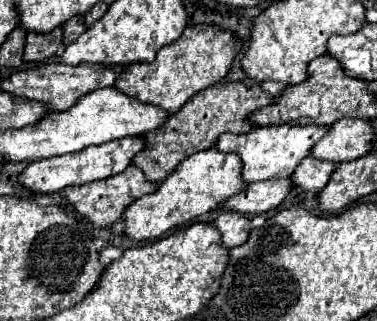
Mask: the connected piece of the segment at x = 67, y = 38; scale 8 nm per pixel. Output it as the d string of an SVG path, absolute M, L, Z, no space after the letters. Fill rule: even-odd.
M75 16L71 20L67 20L63 24L63 44L71 44L73 40L77 40L79 34L85 32L85 24L83 24L83 16Z

